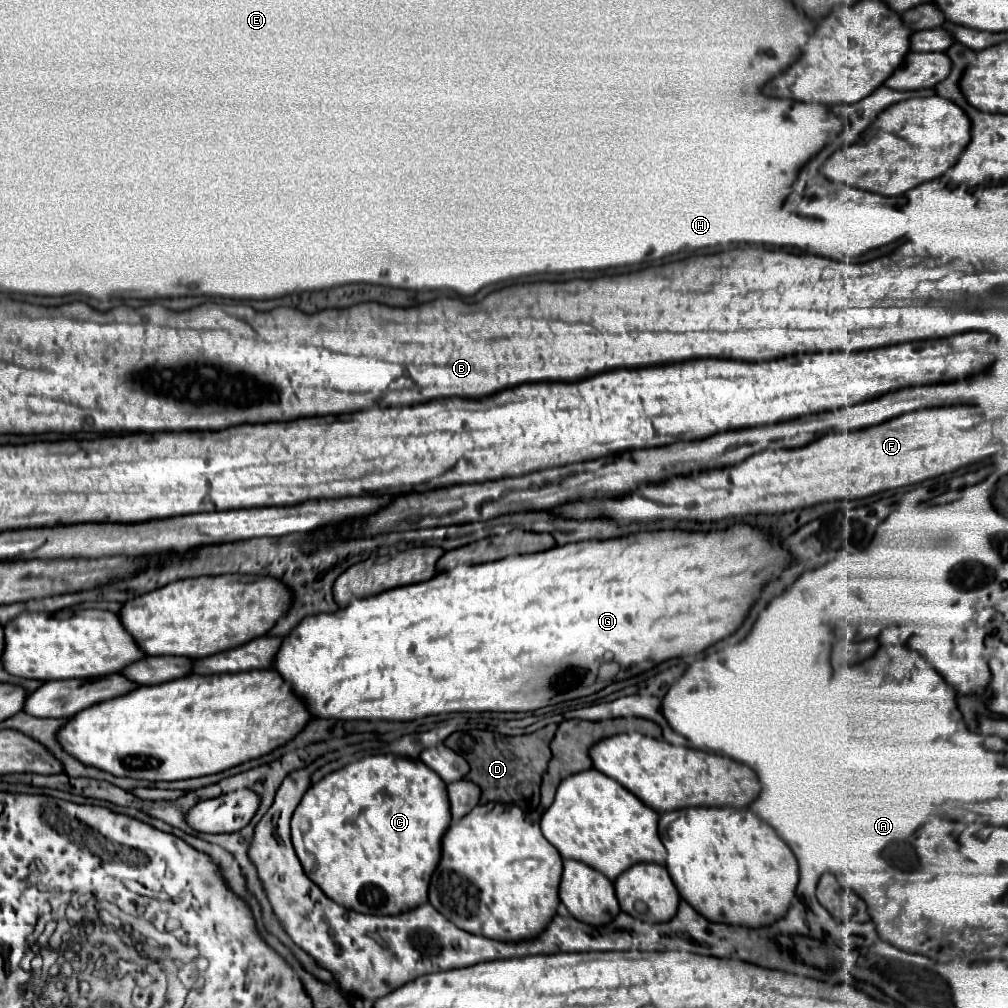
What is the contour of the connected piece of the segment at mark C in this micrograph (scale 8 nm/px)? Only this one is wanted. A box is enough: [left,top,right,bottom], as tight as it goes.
[291,754,451,916]

